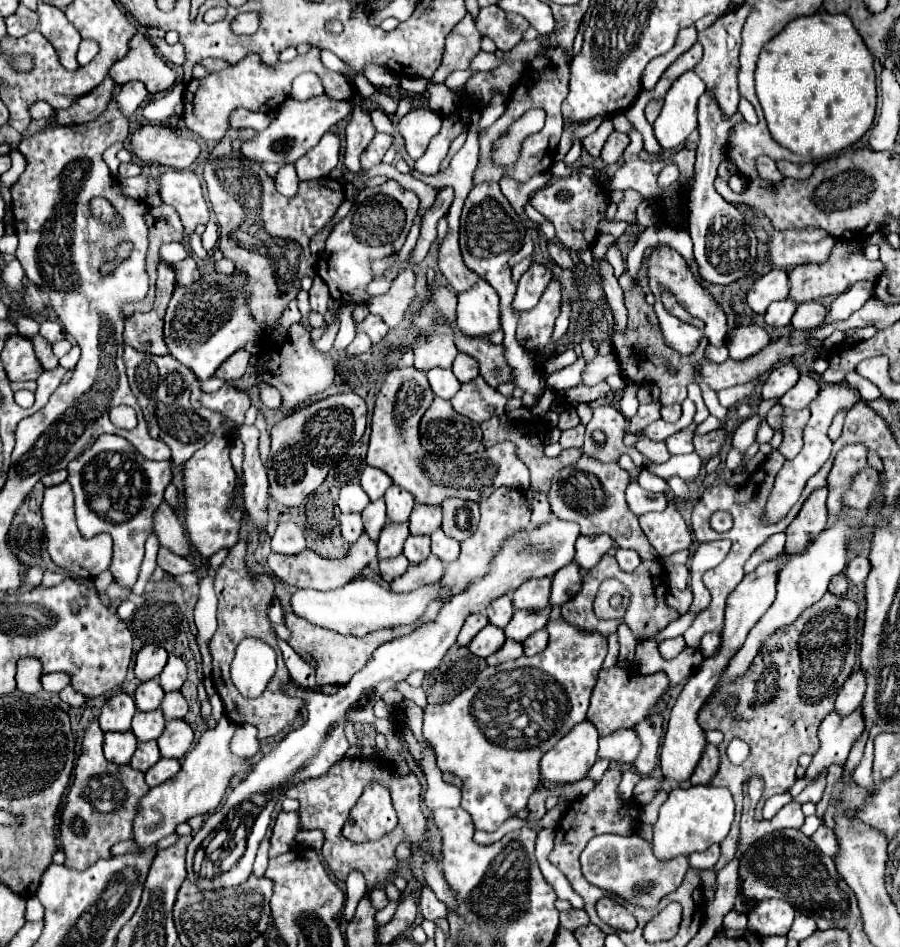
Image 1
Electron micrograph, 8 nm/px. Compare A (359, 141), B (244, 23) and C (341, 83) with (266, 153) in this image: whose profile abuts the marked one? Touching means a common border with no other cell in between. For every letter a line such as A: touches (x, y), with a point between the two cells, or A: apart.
A: touches (351, 113)
B: apart
C: touches (335, 99)

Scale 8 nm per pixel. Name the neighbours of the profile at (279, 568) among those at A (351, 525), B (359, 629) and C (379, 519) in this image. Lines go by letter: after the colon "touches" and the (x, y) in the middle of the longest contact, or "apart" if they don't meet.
A: touches (358, 539)
B: touches (328, 589)
C: touches (369, 537)

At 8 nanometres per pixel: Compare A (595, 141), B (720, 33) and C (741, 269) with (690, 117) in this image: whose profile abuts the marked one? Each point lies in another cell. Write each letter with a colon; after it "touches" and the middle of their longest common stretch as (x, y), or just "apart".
A: apart
B: touches (700, 78)
C: touches (696, 110)

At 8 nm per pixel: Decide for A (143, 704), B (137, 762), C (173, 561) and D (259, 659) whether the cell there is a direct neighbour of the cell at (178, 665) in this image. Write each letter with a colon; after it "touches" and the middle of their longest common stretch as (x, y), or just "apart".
A: touches (160, 686)
B: apart
C: apart
D: apart

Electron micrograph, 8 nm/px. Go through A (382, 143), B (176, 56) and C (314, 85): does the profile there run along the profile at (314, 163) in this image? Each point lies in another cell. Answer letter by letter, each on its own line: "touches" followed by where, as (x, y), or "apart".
A: apart
B: apart
C: apart

